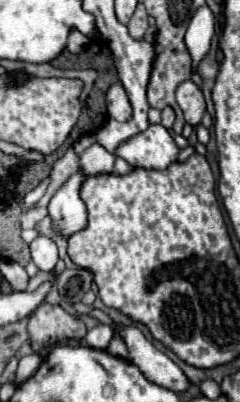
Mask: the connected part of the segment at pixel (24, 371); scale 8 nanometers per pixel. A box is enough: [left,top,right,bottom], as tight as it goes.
[18,355,42,383]

